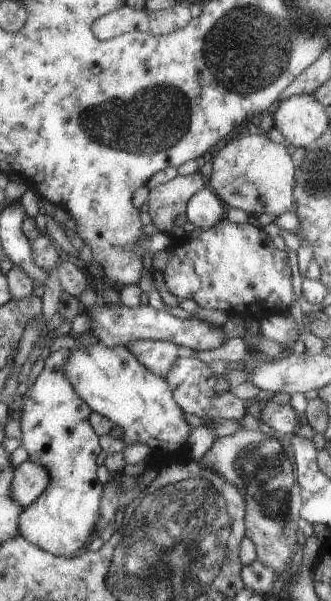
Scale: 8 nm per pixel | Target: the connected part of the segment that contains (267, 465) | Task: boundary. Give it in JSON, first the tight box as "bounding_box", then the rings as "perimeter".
{"bounding_box":[199,430,299,577],"perimeter":[[[232,430],[228,436],[220,435],[214,441],[212,447],[205,452],[199,460],[204,468],[217,472],[227,478],[231,483],[239,487],[245,495],[246,502],[246,537],[256,547],[256,555],[266,566],[274,569],[276,577],[287,569],[293,549],[297,545],[297,519],[299,519],[299,479],[297,467],[293,464],[293,457],[289,455],[289,449],[285,451],[285,445],[277,437],[264,434],[261,430]]]}

